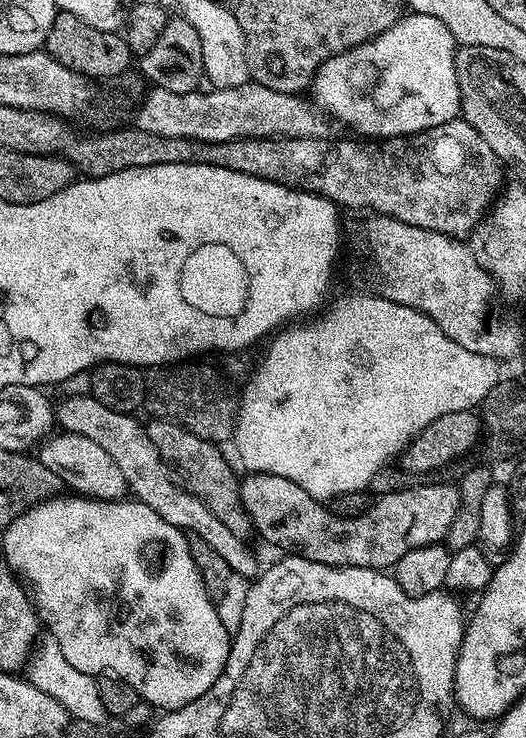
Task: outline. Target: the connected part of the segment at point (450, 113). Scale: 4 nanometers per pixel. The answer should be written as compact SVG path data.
M418 12L401 15L394 26L373 40L326 61L312 79L311 103L321 113L357 128L360 131L357 133L364 138L412 136L434 126L442 126L442 122L450 122L461 115L460 87L456 77L457 47L458 43L450 30L438 18Z

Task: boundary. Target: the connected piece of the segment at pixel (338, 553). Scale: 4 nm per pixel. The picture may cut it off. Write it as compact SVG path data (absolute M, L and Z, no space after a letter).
M253 472L245 477L240 480L240 501L250 518L255 535L261 536L266 543L276 548L288 548L284 550L331 568L395 569L402 554L410 554L410 550L418 550L427 544L441 543L447 537L450 522L454 522L454 514L458 514L460 505L460 489L455 483L416 482L411 488L379 497L358 518L338 518L316 497L306 494L302 486L290 482L290 478L265 472Z

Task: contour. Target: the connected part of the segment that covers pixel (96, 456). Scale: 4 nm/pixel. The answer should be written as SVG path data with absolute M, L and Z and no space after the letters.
M61 431L60 436L52 434L39 445L38 459L46 470L50 470L60 479L61 485L68 484L73 493L93 500L124 500L128 492L126 478L122 478L122 470L118 470L118 462L98 446L98 442L90 442L90 438L82 438L73 432Z

